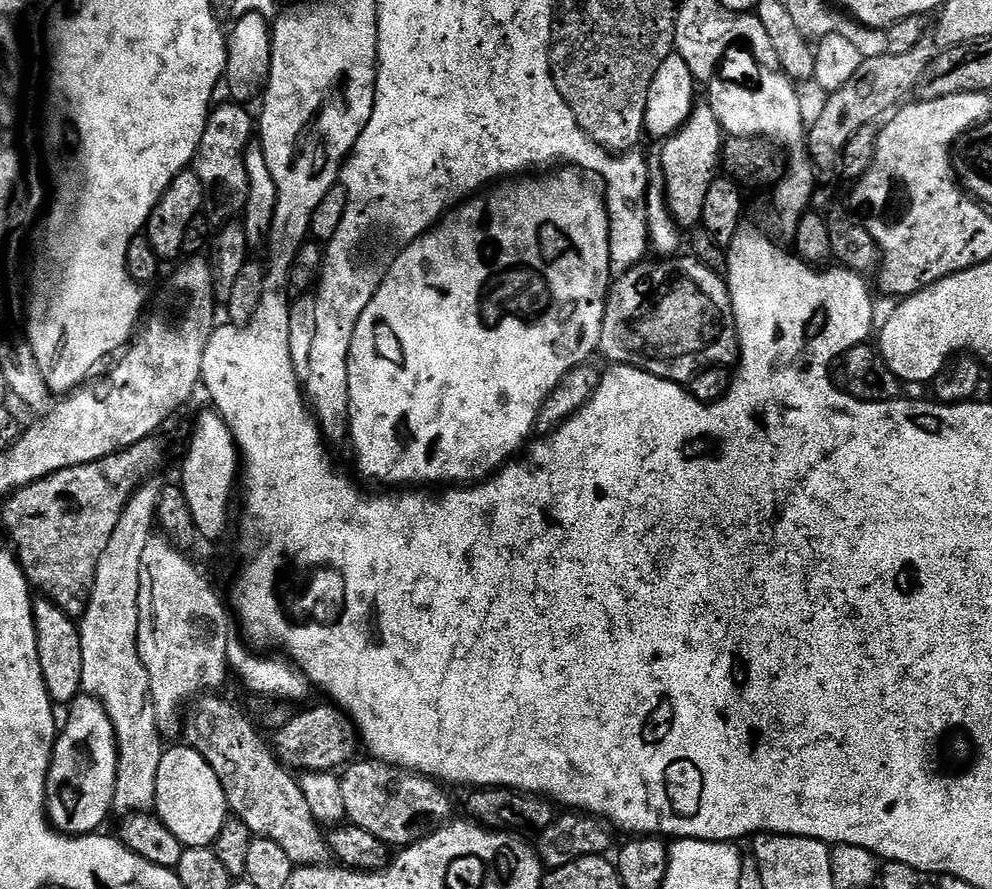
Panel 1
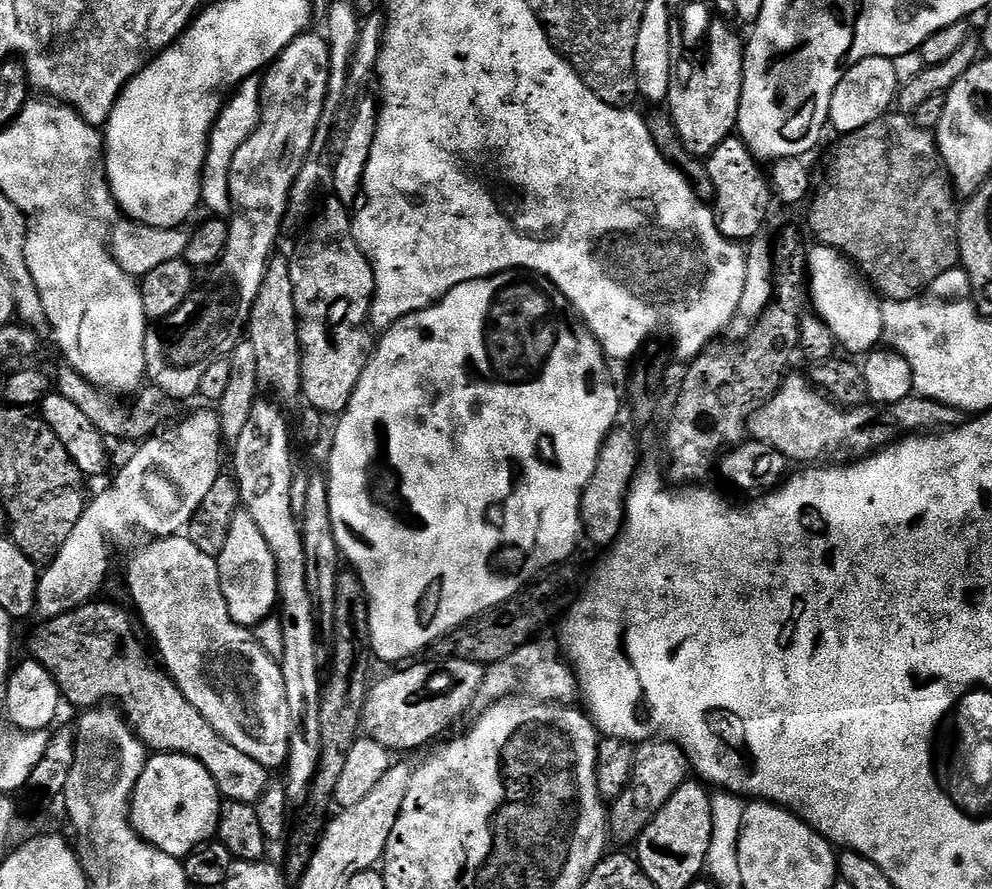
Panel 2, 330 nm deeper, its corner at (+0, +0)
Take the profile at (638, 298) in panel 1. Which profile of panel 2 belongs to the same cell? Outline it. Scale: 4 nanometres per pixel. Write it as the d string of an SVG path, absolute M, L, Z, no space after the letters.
M789 374L784 377L782 386L774 395L772 395L771 400L767 400L762 408L759 408L751 418L748 419L748 431L750 433L751 439L762 442L766 446L770 446L778 454L782 454L796 466L847 466L849 464L854 464L858 460L867 460L869 456L873 456L875 452L879 452L893 444L897 440L903 440L913 434L939 434L941 432L946 432L954 428L960 427L961 424L965 423L966 416L965 413L961 412L958 408L951 408L946 406L942 402L937 400L931 400L925 396L917 396L915 394L902 398L902 402L894 402L887 406L852 406L844 407L835 402L833 402L821 389L817 388L815 384L812 383L811 379L807 375L795 376L795 374Z

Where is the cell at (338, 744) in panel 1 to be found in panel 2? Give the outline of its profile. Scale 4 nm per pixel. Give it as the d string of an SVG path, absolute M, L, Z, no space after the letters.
M451 658L441 659L440 672L448 676L452 685L437 696L424 696L436 668L432 664L416 663L420 662L412 662L399 670L389 671L392 672L389 676L382 677L376 685L373 683L367 689L363 711L363 735L378 742L378 746L387 748L392 754L412 752L415 748L424 748L431 740L438 739L468 707L476 704L476 695L482 686L486 671L485 665L482 664Z

